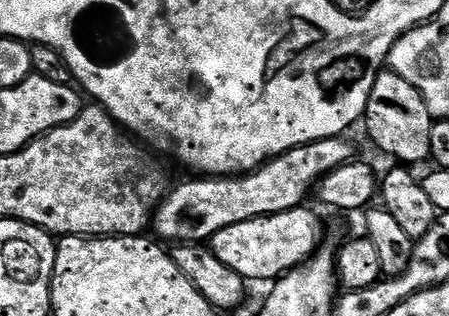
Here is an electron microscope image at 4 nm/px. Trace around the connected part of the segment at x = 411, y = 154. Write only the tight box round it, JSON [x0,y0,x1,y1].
[364,69,432,165]

